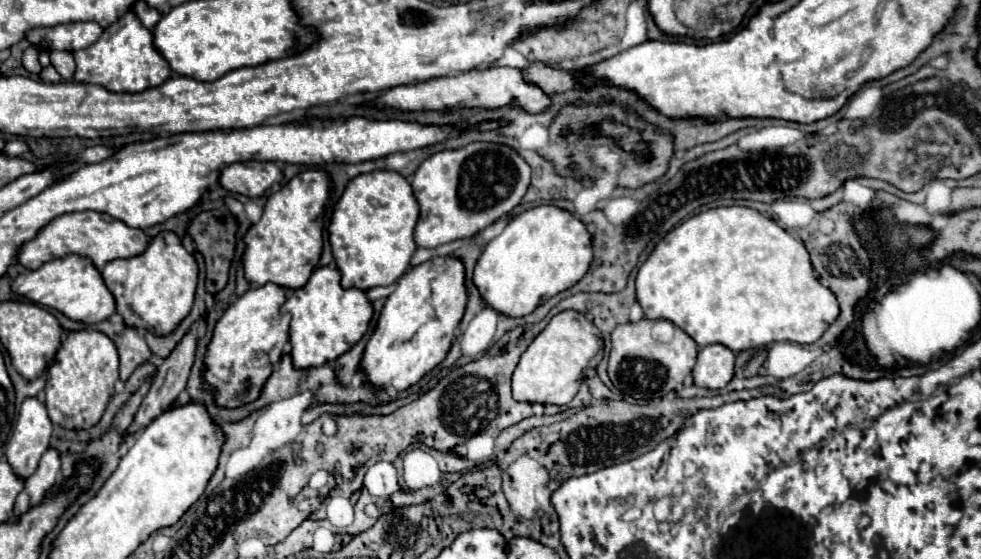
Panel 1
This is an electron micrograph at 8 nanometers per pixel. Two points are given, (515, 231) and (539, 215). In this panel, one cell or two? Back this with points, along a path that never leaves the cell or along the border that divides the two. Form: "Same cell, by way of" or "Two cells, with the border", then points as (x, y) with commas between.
Same cell, by way of (527, 219)

